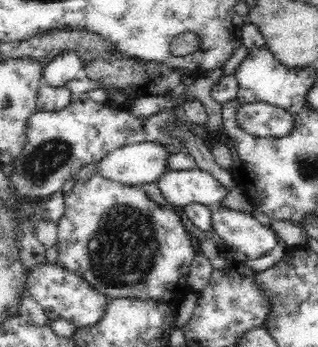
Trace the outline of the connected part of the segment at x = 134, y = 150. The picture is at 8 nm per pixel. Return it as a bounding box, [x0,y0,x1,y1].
[97,141,170,186]

